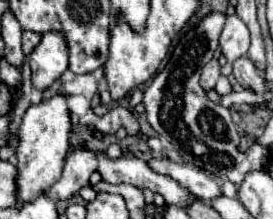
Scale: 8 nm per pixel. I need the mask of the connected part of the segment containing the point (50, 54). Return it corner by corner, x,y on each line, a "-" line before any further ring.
48,32
28,56
32,68
32,86
46,90
68,70
68,46
60,32

